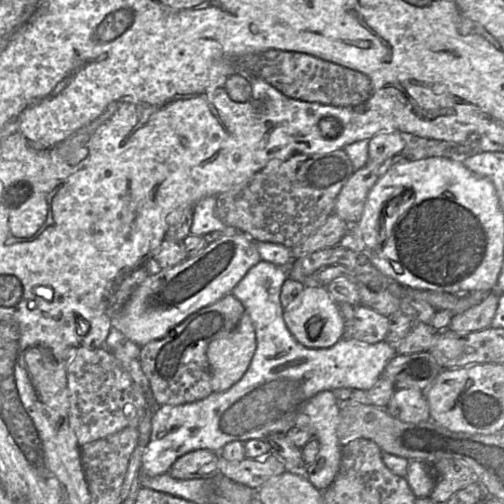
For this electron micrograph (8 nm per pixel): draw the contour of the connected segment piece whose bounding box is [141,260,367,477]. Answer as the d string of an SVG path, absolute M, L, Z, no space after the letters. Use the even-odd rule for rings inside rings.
M261 260L259 263L254 265L247 272L244 278L233 288L231 293L243 304L245 308L245 313L247 313L250 316L255 330L256 349L253 358L250 362L250 365L246 370L246 372L244 373L244 375L241 377L241 379L238 382L236 382L231 388L229 388L224 392L212 391L212 393L204 399L181 405L162 405L155 407L151 420L151 434L149 442L142 456L141 474L143 476L153 477L164 473L168 473L173 463L179 457L193 450L206 449L214 452L220 452L221 449L224 447L224 445L226 445L231 441L240 441L244 443L250 439L266 440L271 434L287 433L291 428L295 426L296 416L301 410L302 406L315 394L317 394L320 391L332 391L336 388L350 388L349 384L346 384L346 382L350 382L350 380L360 382L360 380L362 380L361 376L356 374L356 366L355 366L357 365L357 360L360 357L357 357L355 360L353 360L352 364L346 363L347 352L342 352L342 351L344 351L344 348L346 346L357 348L357 344L367 344L367 343L363 343L358 340L354 340L354 342L351 342L351 339L342 338L333 346L328 348L307 348L301 345L299 342L297 342L296 339L292 336L292 334L290 333L284 322L283 318L284 308L282 307L280 302L281 288L287 279L288 279L287 267L277 266L275 264Z

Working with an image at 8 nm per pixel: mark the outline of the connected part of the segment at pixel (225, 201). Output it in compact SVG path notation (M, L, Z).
M343 149L271 160L248 179L216 196L216 215L256 243L269 242L292 249L334 214L338 194L354 172Z

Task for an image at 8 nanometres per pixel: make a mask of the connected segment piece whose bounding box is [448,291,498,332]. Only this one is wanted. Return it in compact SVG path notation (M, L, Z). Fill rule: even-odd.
M491 291L478 305L462 313L453 314L448 329L454 332L472 332L485 329L490 326L497 305L498 292Z

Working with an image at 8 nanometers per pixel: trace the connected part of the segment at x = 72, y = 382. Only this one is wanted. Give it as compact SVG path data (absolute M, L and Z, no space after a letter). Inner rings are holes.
M80 345L73 352L67 366L67 387L70 403L69 423L80 446L117 433L126 427L138 427L148 406L148 399L151 399L150 385L149 393L145 393L113 352L106 347L88 349Z

